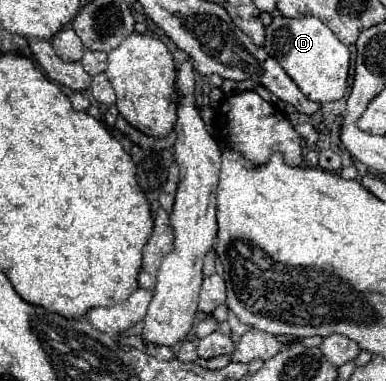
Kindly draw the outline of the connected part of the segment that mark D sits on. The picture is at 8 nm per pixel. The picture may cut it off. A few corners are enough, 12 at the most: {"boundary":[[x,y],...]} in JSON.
{"boundary":[[319,18],[267,26],[263,48],[309,100],[346,95],[350,49]]}

